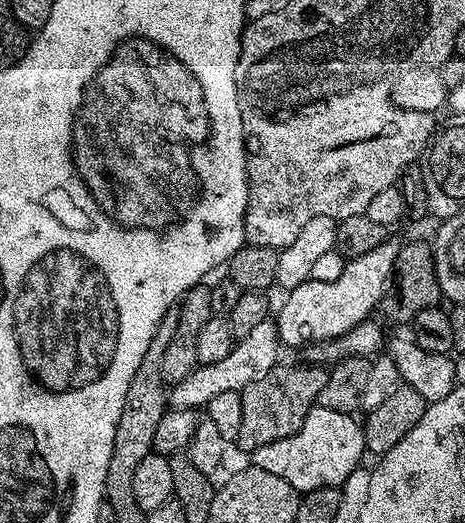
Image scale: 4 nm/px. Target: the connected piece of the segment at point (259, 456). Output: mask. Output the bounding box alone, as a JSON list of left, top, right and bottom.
[253,406,365,494]

